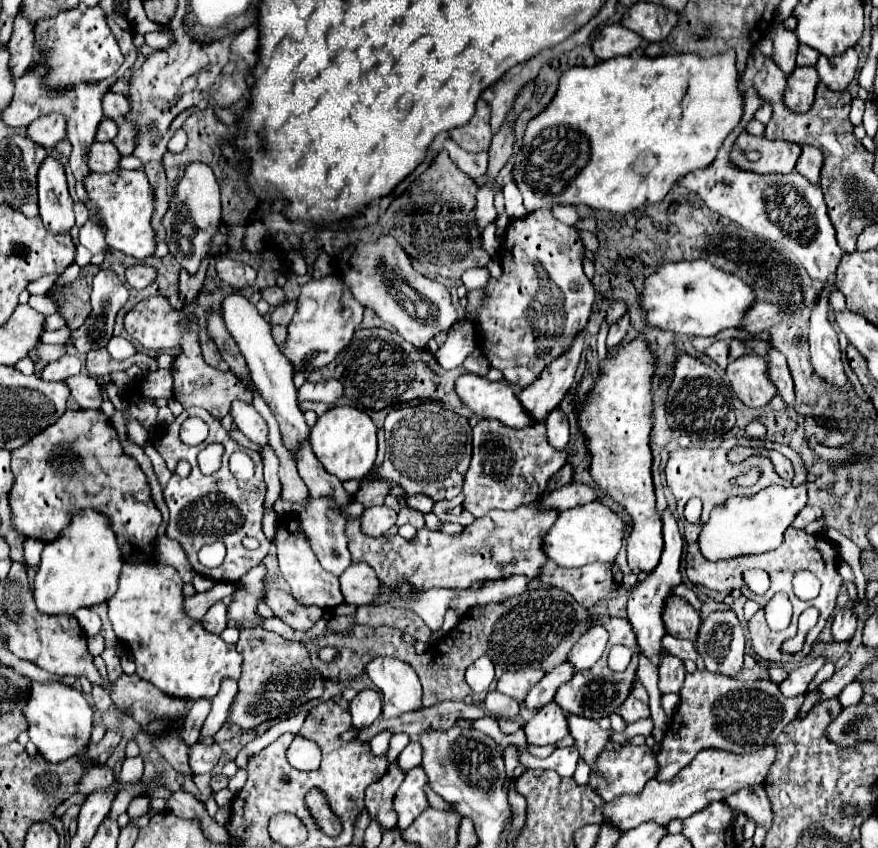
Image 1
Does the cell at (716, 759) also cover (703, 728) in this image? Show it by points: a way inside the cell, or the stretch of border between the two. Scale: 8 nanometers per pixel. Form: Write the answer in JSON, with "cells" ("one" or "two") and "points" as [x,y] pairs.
{"cells":"two","points":[[666,781],[672,780],[685,766],[688,766],[701,750],[716,748],[746,753],[746,751],[759,751],[763,746],[768,746],[769,744]]}

